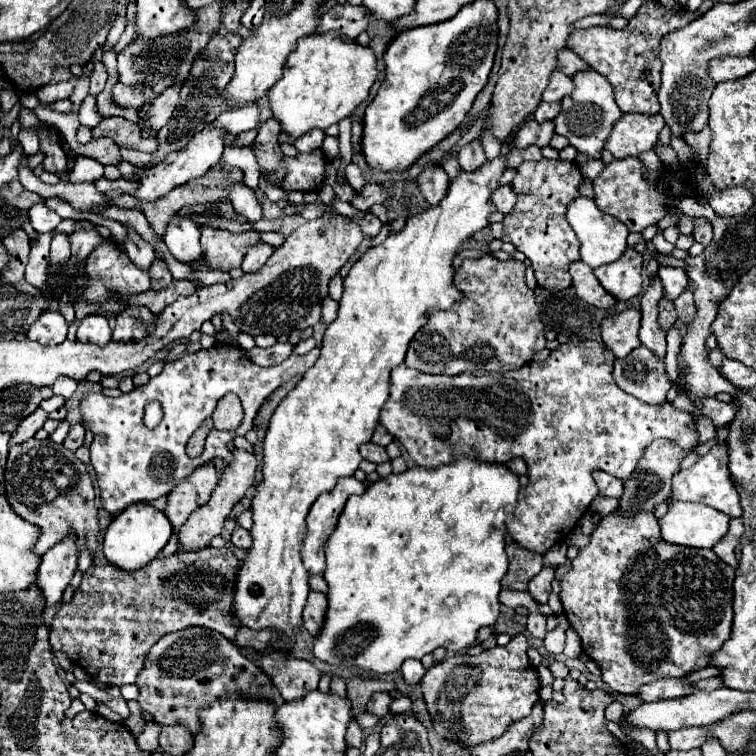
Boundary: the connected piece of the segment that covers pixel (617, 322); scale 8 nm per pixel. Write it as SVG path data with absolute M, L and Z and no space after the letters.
M624 310L620 314L608 316L602 320L600 326L602 326L602 340L616 358L628 356L634 348L642 344L638 338L638 330L640 330L638 310Z

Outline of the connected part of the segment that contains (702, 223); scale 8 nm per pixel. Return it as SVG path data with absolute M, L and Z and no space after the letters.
M692 218L692 220L694 220L694 232L692 232L694 240L704 244L704 246L708 246L710 240L712 240L712 226L710 226L710 222L706 218Z

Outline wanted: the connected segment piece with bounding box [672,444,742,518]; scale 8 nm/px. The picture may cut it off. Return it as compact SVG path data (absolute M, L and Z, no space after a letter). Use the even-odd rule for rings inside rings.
M716 444L706 456L702 456L692 468L680 470L672 480L672 502L702 502L706 506L712 506L726 516L742 516L740 508L740 494L736 490L736 484L732 482L732 476L728 472L728 448L726 444Z

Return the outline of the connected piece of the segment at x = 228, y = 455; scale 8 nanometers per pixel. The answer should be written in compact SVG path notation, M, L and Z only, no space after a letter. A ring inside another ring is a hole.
M218 342L208 350L200 348L198 352L190 352L178 360L168 362L156 378L150 378L148 384L120 394L118 398L108 398L102 392L86 394L80 402L82 424L94 434L90 456L98 476L100 500L106 512L116 516L134 502L166 496L180 480L194 472L194 468L214 458L222 458L226 464L230 464L230 460L234 458L228 444L232 444L236 436L244 436L246 432L250 432L264 400L290 378L302 376L310 366L314 366L318 356L320 348L314 348L302 356L292 354L278 366L262 368L254 364L240 346ZM226 392L238 394L242 402L244 420L240 428L234 432L218 432L212 428L208 432L204 452L198 458L190 458L184 452L186 442L202 426L202 422L212 416L218 400ZM152 400L160 402L164 410L164 418L154 430L144 426L144 408Z

